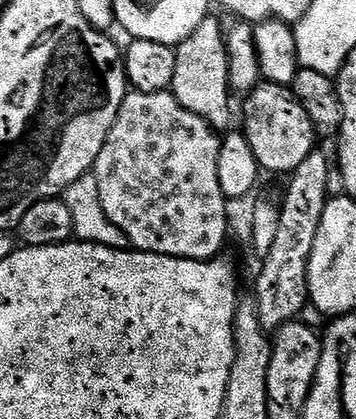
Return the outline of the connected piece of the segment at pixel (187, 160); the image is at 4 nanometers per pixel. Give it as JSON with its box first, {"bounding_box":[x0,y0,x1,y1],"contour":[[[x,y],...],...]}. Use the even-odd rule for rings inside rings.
{"bounding_box":[94,90,230,262],"contour":[[[132,90],[126,95],[110,128],[110,136],[106,136],[102,152],[98,152],[94,173],[102,212],[106,212],[106,220],[110,220],[114,228],[125,234],[131,249],[199,262],[207,262],[223,251],[220,249],[228,238],[230,202],[222,192],[222,180],[218,180],[220,139],[221,135],[206,124],[202,116],[194,116],[194,112],[182,108],[168,90]]]}

